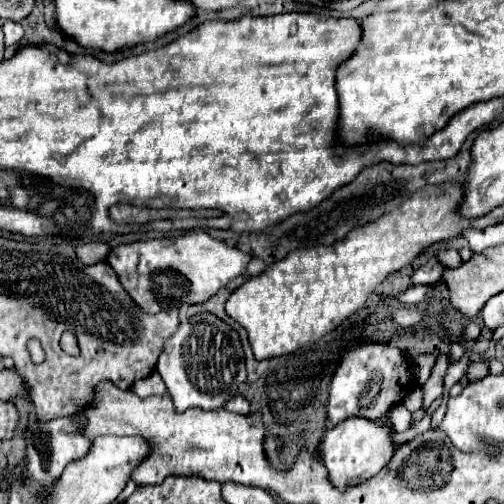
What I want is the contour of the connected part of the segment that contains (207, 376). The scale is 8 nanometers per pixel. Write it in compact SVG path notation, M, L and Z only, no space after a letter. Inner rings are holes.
M200 313L180 323L172 339L166 341L156 371L166 383L176 413L184 413L190 407L206 411L222 409L246 381L244 351L238 333L210 313Z

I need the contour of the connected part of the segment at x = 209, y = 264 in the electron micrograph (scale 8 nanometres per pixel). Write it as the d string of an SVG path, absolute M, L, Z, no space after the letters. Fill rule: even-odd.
M190 233L178 239L136 241L114 247L108 255L108 265L118 275L126 293L144 313L158 313L168 307L196 305L208 301L236 277L246 275L250 253L234 245L218 241L208 233Z

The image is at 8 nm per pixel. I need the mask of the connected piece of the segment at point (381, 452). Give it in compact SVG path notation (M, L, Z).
M350 417L348 421L342 421L332 431L328 431L320 443L320 453L330 473L332 485L336 485L338 489L346 489L348 485L356 485L386 467L396 449L394 435L396 431L388 421L368 421L364 417Z

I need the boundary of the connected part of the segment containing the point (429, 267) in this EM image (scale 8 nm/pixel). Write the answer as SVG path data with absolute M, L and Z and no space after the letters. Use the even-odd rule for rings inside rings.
M429 260L414 272L409 288L415 285L430 285L438 282L442 277L443 270L444 267L436 260Z

